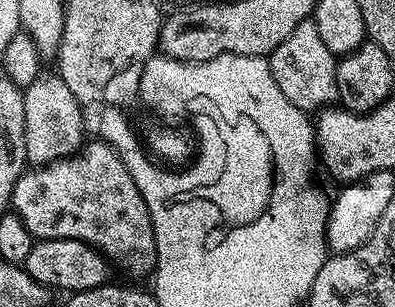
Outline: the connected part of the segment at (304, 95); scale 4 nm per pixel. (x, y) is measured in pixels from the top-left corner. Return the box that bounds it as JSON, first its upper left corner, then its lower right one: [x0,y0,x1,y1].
[267,19,338,114]

